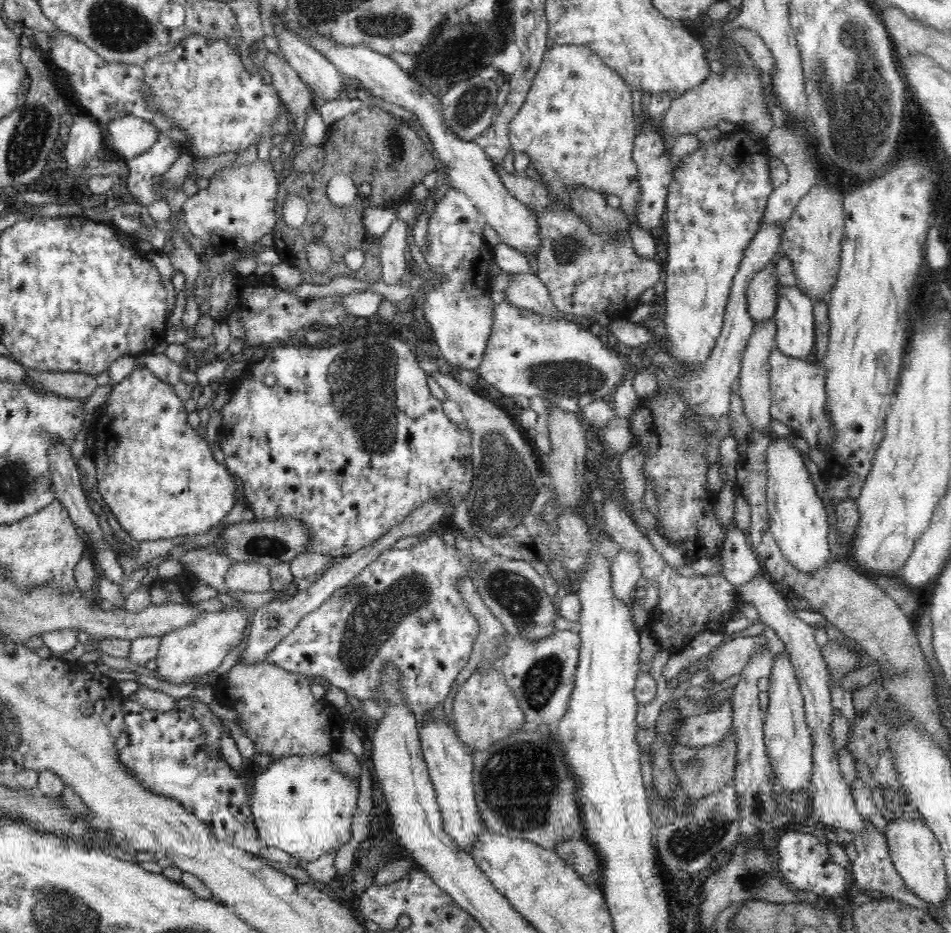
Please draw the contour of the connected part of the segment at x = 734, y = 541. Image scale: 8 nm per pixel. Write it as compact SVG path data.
M730 525L729 536L722 542L718 551L723 558L721 572L734 585L742 584L756 573L762 573L762 562L746 542L746 535Z

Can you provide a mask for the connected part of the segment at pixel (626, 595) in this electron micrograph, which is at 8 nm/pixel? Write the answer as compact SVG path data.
M636 551L619 552L612 564L612 583L614 595L630 602L630 594L642 582L642 563Z

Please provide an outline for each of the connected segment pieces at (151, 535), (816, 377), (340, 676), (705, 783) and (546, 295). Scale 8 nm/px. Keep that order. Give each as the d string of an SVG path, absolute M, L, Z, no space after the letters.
M145 366L139 367L134 372L131 372L126 378L124 378L118 384L112 386L112 394L108 396L106 404L100 409L100 416L92 428L92 438L94 438L94 445L92 446L92 458L96 462L97 470L97 486L98 490L105 500L106 504L111 508L111 512L117 519L117 522L122 526L124 531L134 539L136 542L141 541L157 541L160 539L174 539L179 536L191 536L196 535L200 537L209 536L216 530L220 522L228 516L228 513L238 500L238 482L234 480L232 472L225 465L217 462L212 455L212 448L210 443L200 436L196 429L192 428L188 424L186 408L184 408L184 401L180 399L180 396L175 392L172 385L167 384L154 374L149 368Z
M774 350L770 354L771 418L786 424L788 428L814 450L824 455L834 453L836 423L829 408L829 393L826 390L826 367L820 363L796 360Z
M427 533L410 548L386 548L348 584L335 590L318 608L300 620L288 636L267 652L265 662L307 677L324 676L346 695L374 702L379 670L384 663L398 664L402 669L400 683L410 707L420 713L426 712L445 702L455 678L469 661L480 632L480 623L458 585L469 577L463 555L438 534Z
M730 728L724 742L716 744L716 746L702 746L694 748L692 746L677 745L676 748L671 749L671 764L679 777L681 788L687 791L690 803L698 804L698 802L716 792L722 790L727 784L733 784L735 780L736 768L738 765L739 747L736 732L734 728Z
M508 274L508 276L509 288L504 291L507 294L506 301L544 317L552 319L564 317L565 314L556 307L548 288L537 275Z

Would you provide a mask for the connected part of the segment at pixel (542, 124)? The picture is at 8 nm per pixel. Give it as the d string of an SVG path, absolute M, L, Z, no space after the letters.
M554 44L547 49L546 55L544 56L544 61L532 80L532 86L528 92L528 96L524 101L522 108L516 113L516 116L512 118L510 126L508 126L508 135L510 135L510 142L512 143L512 148L514 151L522 151L524 154L528 155L530 168L537 172L537 178L532 178L528 175L520 177L517 174L512 174L504 169L504 166L498 170L500 172L499 179L502 181L503 185L507 188L507 191L514 197L517 198L527 209L534 210L537 214L544 214L552 208L561 208L561 210L572 210L572 197L570 197L570 191L568 188L588 188L597 194L608 195L616 194L621 198L622 210L626 212L628 220L633 222L633 210L635 209L635 202L637 201L637 196L639 195L639 190L637 190L637 168L632 160L632 147L633 147L633 136L636 136L634 131L634 114L632 113L632 91L630 85L622 79L620 73L616 69L604 64L602 58L588 47L588 45L582 44Z

